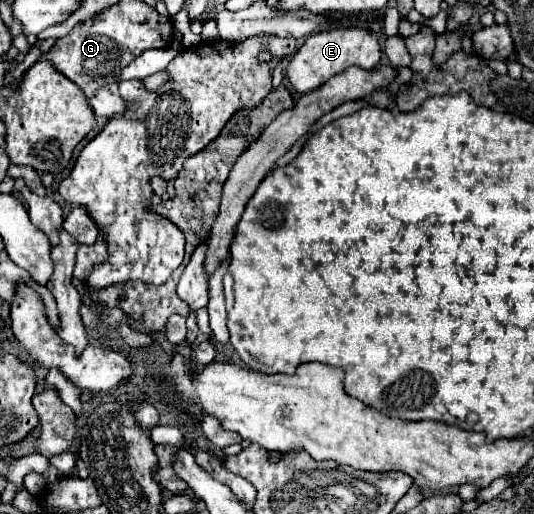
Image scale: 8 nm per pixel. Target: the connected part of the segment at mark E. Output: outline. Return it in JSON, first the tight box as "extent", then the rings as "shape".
{"extent":[286,23,380,95],"shape":[[[350,23],[342,25],[340,29],[330,29],[330,31],[320,31],[316,35],[310,35],[304,45],[300,47],[300,51],[296,55],[292,55],[288,67],[286,67],[286,77],[292,85],[292,89],[300,95],[312,91],[312,89],[318,89],[320,85],[324,85],[330,77],[342,73],[344,69],[356,65],[356,67],[362,67],[366,71],[374,69],[380,61],[380,45],[378,45],[378,39],[362,29],[362,27],[354,27]]]}

